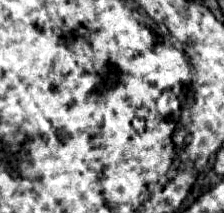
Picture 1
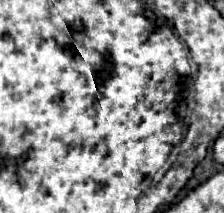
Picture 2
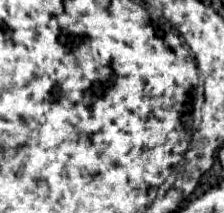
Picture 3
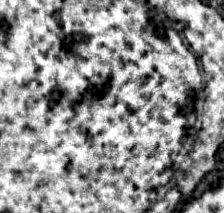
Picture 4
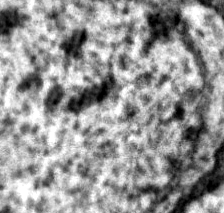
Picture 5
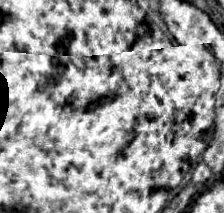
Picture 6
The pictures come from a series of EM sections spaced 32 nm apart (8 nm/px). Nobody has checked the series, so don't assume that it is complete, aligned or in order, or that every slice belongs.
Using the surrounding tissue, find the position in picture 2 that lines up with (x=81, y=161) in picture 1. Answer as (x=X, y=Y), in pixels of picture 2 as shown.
(x=85, y=170)

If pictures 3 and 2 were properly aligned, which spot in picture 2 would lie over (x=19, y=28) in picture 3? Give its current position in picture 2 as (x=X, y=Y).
(x=23, y=37)

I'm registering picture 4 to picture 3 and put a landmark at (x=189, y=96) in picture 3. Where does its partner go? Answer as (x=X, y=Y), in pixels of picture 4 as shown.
(x=189, y=96)

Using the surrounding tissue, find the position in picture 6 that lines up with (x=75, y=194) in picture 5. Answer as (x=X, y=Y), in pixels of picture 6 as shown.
(x=90, y=196)

